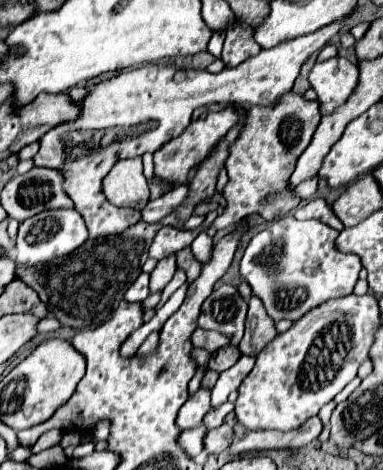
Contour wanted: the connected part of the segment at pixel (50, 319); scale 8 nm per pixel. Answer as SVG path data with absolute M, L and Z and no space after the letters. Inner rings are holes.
M52 311L48 313L48 315L42 319L39 324L37 324L37 332L45 333L57 330L61 327L60 322L55 318L55 315Z

